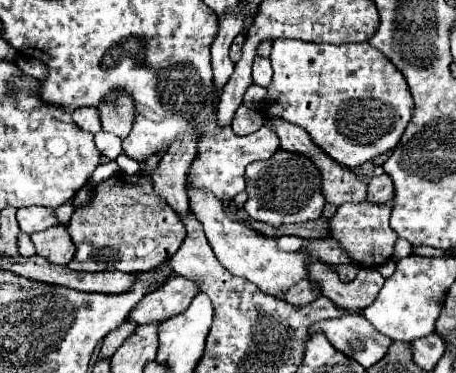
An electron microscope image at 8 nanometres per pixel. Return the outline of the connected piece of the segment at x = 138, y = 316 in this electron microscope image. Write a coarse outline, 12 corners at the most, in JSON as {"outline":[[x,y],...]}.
{"outline":[[170,276],[146,294],[128,322],[160,324],[184,312],[198,284]]}

